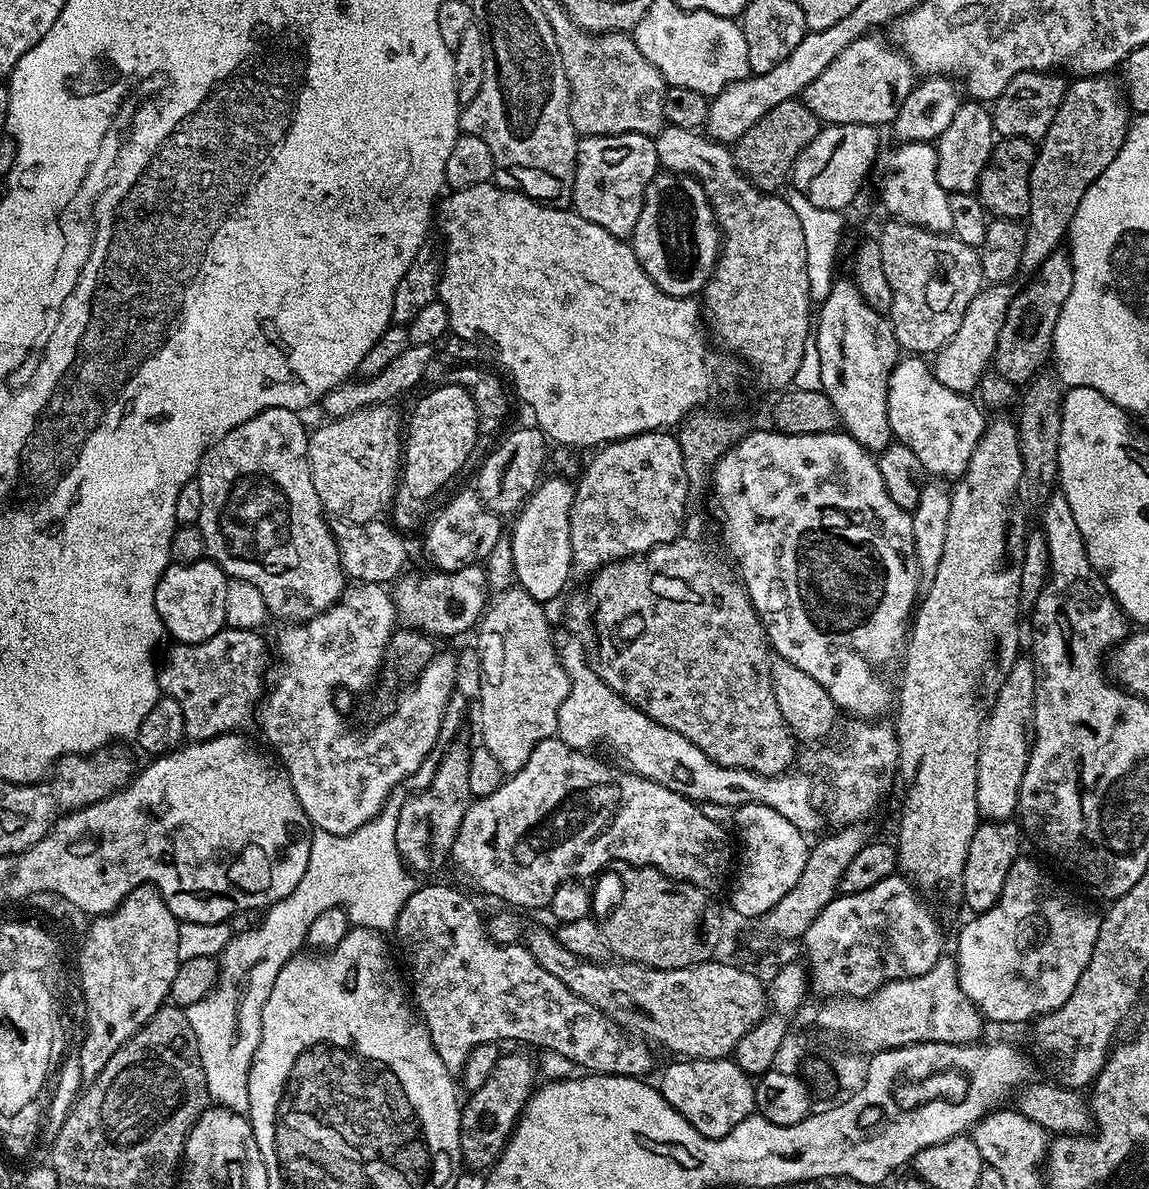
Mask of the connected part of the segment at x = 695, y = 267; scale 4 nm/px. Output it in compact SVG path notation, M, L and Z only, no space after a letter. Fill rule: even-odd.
M661 171L646 186L642 214L638 214L638 226L632 231L630 243L642 270L665 294L692 298L703 293L713 270L716 269L722 237L716 225L716 215L712 212L701 184L691 176L678 176Z

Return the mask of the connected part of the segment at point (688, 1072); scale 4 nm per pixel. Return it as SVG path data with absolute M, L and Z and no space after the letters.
M676 1058L668 1069L660 1072L660 1093L702 1134L711 1140L721 1140L742 1124L747 1116L756 1112L756 1084L753 1077L743 1072L734 1059L723 1060L689 1060Z

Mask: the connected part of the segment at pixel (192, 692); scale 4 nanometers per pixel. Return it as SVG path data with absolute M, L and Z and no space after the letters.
M225 627L218 634L214 634L214 638L204 640L200 644L182 644L179 642L169 643L168 653L164 656L164 661L161 659L158 664L158 679L160 682L160 691L165 696L174 698L174 702L178 702L178 706L182 706L182 718L186 718L185 737L189 741L209 740L210 738L225 737L229 734L239 733L244 730L248 723L253 723L254 717L257 715L258 709L262 703L262 697L265 695L266 687L264 688L264 671L268 668L268 652L270 656L270 648L264 645L264 640L260 637L259 631L247 632L246 630L238 630L237 628Z

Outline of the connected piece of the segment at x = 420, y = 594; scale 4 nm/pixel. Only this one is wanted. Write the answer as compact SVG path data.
M468 564L453 572L428 570L425 576L401 575L391 589L396 619L405 628L438 636L460 636L479 625L490 600L488 576L480 564Z

